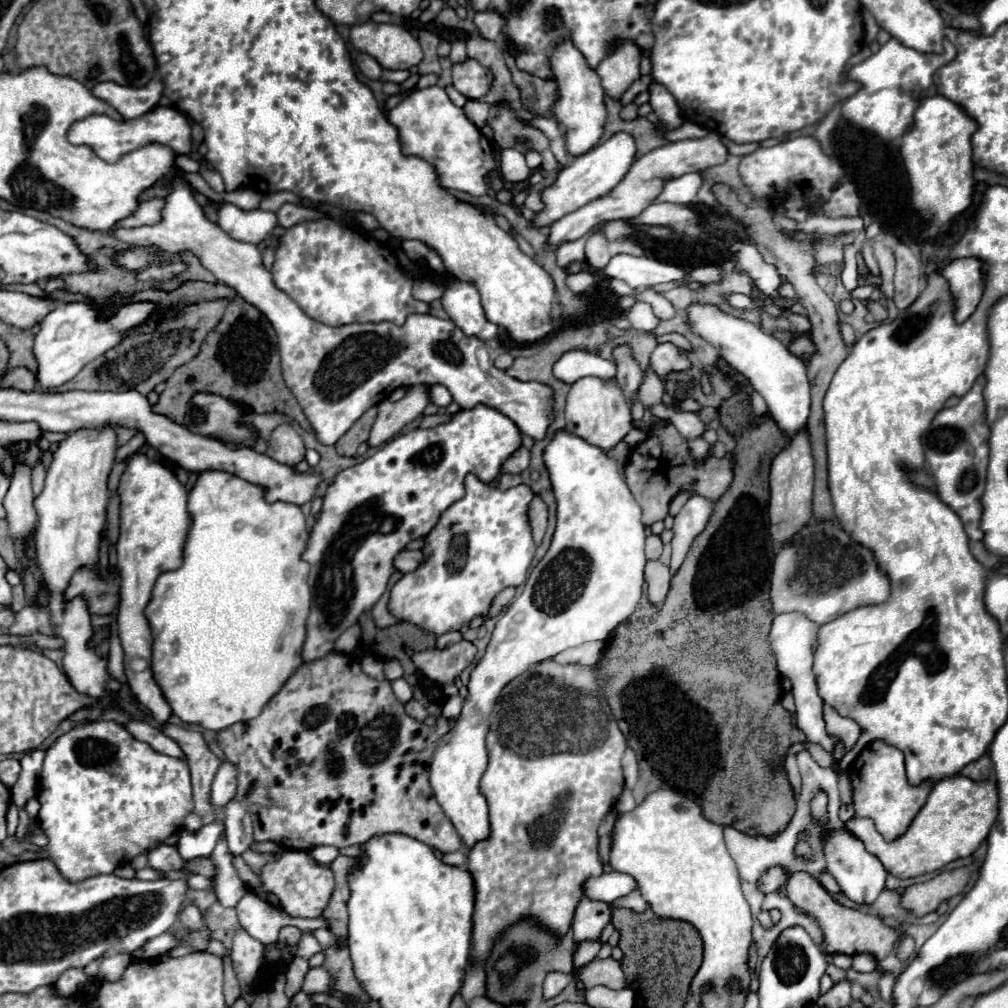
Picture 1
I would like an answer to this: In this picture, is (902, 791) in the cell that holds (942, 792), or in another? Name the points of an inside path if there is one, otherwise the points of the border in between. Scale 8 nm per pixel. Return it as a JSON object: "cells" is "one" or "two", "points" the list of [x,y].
{"cells":"two","points":[[907,831],[915,816],[918,816],[921,808],[925,806],[934,783]]}

